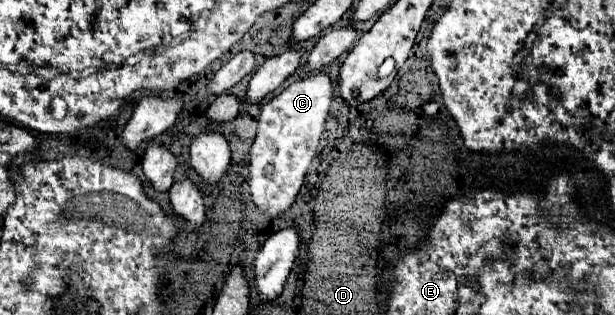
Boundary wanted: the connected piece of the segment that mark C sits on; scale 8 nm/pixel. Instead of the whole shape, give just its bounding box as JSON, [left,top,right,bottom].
[249,70,333,216]

